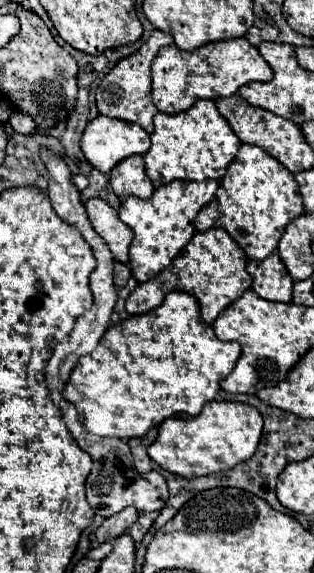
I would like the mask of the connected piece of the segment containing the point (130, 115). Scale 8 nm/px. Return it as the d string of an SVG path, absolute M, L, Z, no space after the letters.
M154 29L148 41L134 55L118 61L118 65L102 79L102 83L96 89L96 105L102 115L122 119L128 123L138 123L146 133L154 131L152 117L158 113L158 109L152 105L152 99L150 99L150 65L158 49L164 45L172 45L172 37Z

